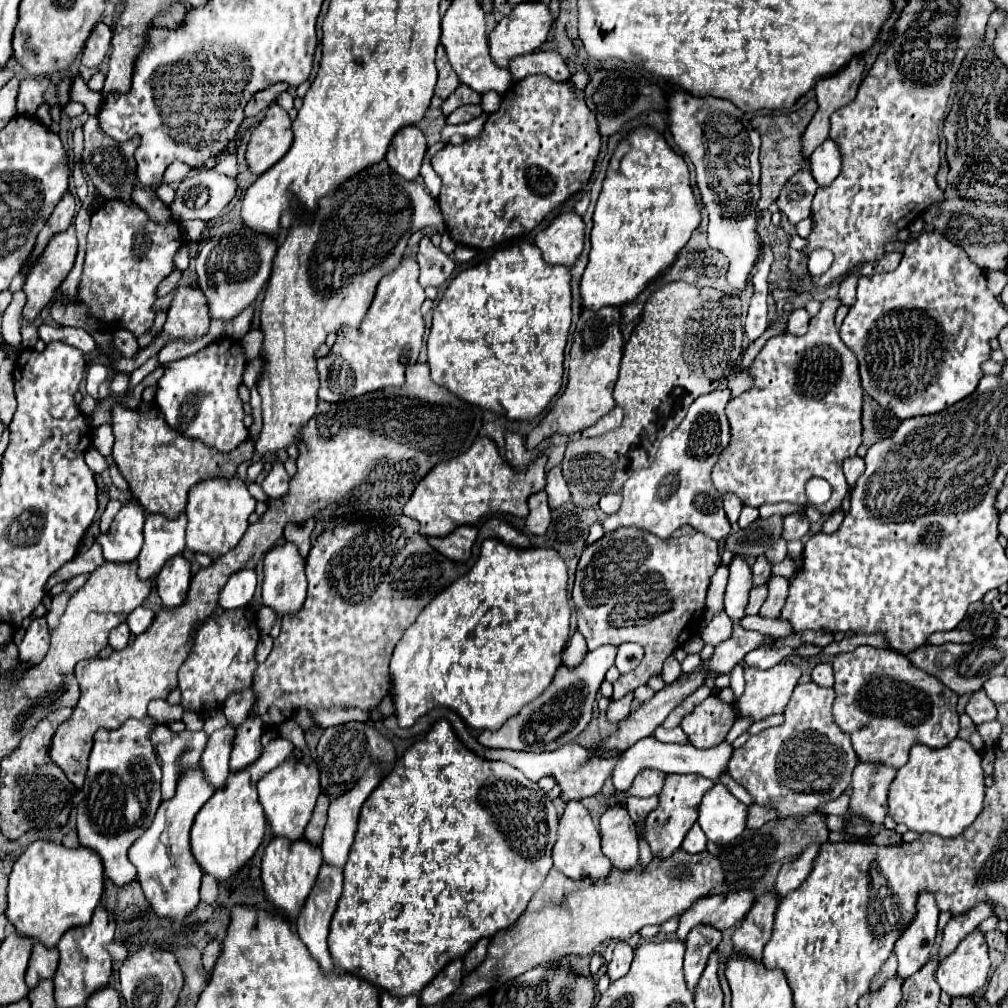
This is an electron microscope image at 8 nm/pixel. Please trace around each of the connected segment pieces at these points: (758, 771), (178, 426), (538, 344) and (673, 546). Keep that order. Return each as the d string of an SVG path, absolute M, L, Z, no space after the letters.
M814 681L806 685L798 685L784 707L784 721L778 727L764 729L758 735L752 735L740 749L732 753L728 771L730 777L740 783L758 805L772 803L778 811L780 817L806 817L814 813L820 805L838 799L852 777L854 765L856 765L856 753L850 743L850 735L842 733L842 729L836 725L834 715L832 715L832 703L834 703L834 689L824 689L816 685Z
M218 339L206 349L162 367L164 375L158 381L158 393L154 399L156 407L166 413L166 423L178 433L200 439L208 447L228 453L248 439L244 409L238 397L244 367L246 357L242 345L234 339Z
M576 211L560 213L536 235L536 245L540 249L534 243L522 241L496 251L490 259L460 271L450 281L434 309L432 329L428 335L428 365L432 379L438 385L444 385L472 405L494 409L494 413L506 413L508 419L516 421L534 419L552 401L560 391L564 375L564 347L570 329L572 301L570 265L582 253L584 229L586 225Z
M618 527L616 531L604 533L598 541L584 547L576 571L572 599L576 605L578 631L584 635L586 645L594 649L600 645L618 645L624 641L634 641L646 647L642 663L632 673L620 675L614 681L612 699L622 699L626 693L634 691L636 687L646 685L646 681L652 675L658 675L662 671L662 663L666 661L666 657L676 647L686 643L692 635L696 635L706 609L704 599L706 599L708 583L710 577L716 573L718 565L720 565L720 553L716 541L700 531L692 535L660 539L638 527Z

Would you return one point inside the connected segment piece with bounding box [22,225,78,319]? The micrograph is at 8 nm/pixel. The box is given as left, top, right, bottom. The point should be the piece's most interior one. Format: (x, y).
(50, 269)

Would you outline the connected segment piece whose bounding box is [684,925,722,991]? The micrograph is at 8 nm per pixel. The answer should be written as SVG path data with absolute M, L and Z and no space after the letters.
M696 925L690 935L686 937L686 959L684 959L684 973L690 991L696 989L696 983L706 967L708 955L716 949L722 939L722 931L714 929L712 925Z

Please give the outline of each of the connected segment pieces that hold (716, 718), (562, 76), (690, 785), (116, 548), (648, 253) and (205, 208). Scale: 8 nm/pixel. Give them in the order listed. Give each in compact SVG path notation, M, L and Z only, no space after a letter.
M710 695L704 703L700 703L690 715L682 719L680 727L694 747L707 749L724 741L732 725L732 705L722 703L718 695Z
M540 49L530 55L512 59L508 69L510 69L510 75L514 75L512 77L514 81L520 81L532 73L546 73L552 81L568 81L570 77L566 61L554 49Z
M666 775L666 785L660 793L660 803L646 817L646 833L644 835L646 835L646 841L652 847L654 855L670 857L680 847L686 833L698 819L698 805L702 801L704 793L712 785L714 783L710 779L700 777L700 775Z
M130 499L114 517L106 533L96 535L96 543L102 547L102 555L112 563L130 563L138 557L142 547L142 527L146 511L138 501Z
M650 127L632 129L618 143L610 159L600 197L596 201L594 227L590 233L590 261L580 281L582 305L598 311L606 305L622 307L636 299L636 295L646 287L648 281L652 281L662 269L676 261L678 251L688 243L692 231L700 225L700 221L700 207L694 199L690 187L690 173L684 159L668 147L666 139L658 131Z
M198 169L186 175L176 189L176 199L170 205L176 221L216 219L224 207L236 197L238 179L214 169Z

